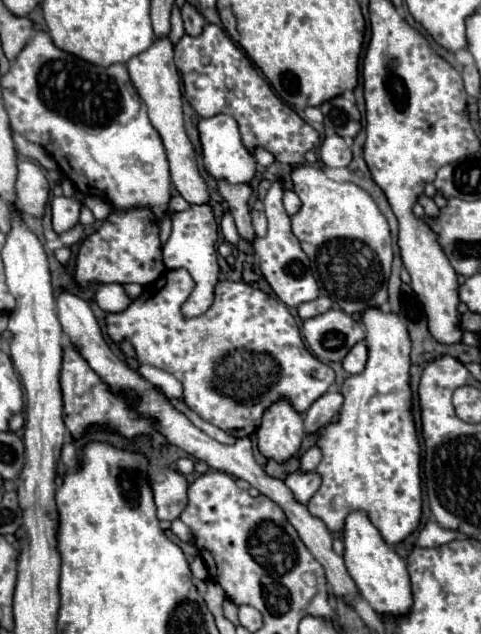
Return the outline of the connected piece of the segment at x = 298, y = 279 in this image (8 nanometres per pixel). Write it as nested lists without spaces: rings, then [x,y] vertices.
[[[275,181],[271,189],[267,191],[267,197],[263,199],[265,203],[265,215],[269,219],[269,231],[265,237],[255,237],[253,239],[253,249],[255,255],[259,257],[259,267],[275,295],[289,307],[297,307],[301,303],[313,301],[319,295],[319,285],[313,279],[311,267],[309,267],[309,257],[301,249],[297,237],[289,229],[289,215],[283,209],[283,183]]]

